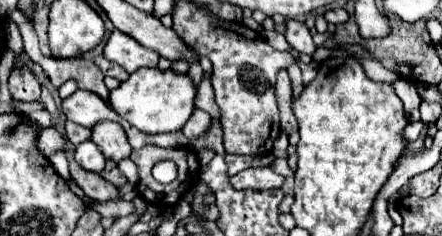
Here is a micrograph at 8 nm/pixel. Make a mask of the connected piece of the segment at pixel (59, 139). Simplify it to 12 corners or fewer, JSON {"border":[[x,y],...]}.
{"border":[[44,129],[36,137],[40,153],[50,157],[64,149],[64,137],[56,129]]}

